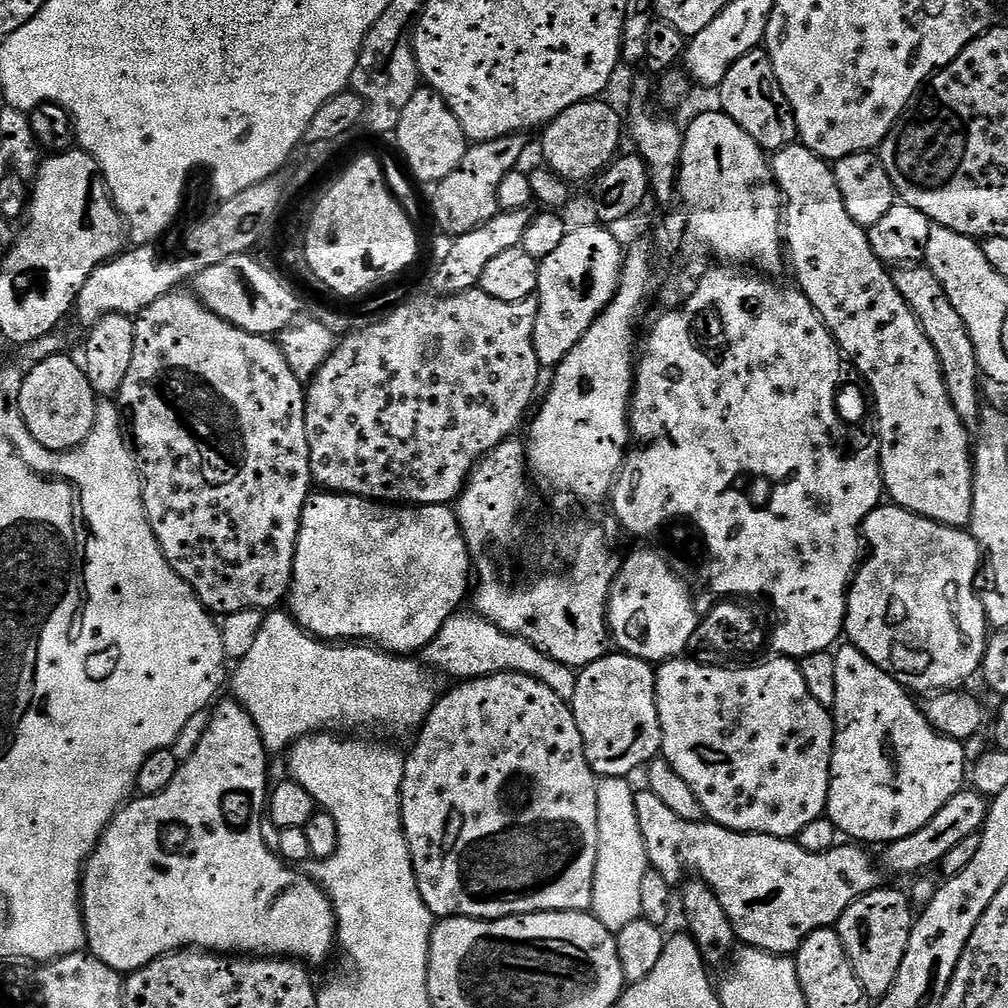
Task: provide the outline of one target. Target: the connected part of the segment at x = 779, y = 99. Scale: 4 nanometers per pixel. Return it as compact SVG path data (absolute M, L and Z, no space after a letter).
M757 50L738 58L734 66L726 74L718 89L719 107L758 142L765 153L779 152L788 144L797 143L796 119L794 110L782 94L782 86L778 86L778 78L774 74L774 66L770 62L767 51Z

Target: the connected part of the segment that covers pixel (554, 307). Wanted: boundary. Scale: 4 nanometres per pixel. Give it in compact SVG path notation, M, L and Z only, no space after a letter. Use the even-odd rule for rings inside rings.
M591 222L585 228L573 227L566 238L562 238L562 246L550 254L547 262L540 264L540 277L536 287L536 296L540 302L538 318L534 322L534 354L538 354L538 362L541 369L554 370L582 342L582 338L588 333L597 316L604 311L604 307L616 296L620 285L620 273L624 270L625 249L620 249L620 244L611 236L607 227L599 223ZM588 264L592 264L592 288L587 284Z

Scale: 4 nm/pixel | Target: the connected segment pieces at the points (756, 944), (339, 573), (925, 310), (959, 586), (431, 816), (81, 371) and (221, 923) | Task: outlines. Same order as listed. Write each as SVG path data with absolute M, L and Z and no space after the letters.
M647 790L636 792L634 810L638 810L638 826L646 842L651 871L662 874L662 878L666 878L666 882L673 886L679 885L689 874L706 881L710 890L718 894L718 902L722 902L722 910L726 910L737 937L747 947L770 952L774 956L795 954L800 943L811 932L817 932L819 928L832 928L855 900L867 892L875 892L878 887L876 868L860 846L837 846L829 852L810 854L802 850L795 839L783 840L777 836L735 832L711 822L686 822L686 818L678 818L674 810L668 809L658 794Z
M320 490L309 495L302 510L292 563L290 612L318 640L367 642L397 656L420 654L448 619L461 611L460 603L470 592L468 579L474 576L471 559L456 513L447 504L393 506Z
M900 266L892 272L892 281L902 294L906 306L916 315L916 321L922 326L926 338L930 338L930 346L938 354L940 369L946 382L946 390L950 400L954 402L954 410L958 410L958 418L964 427L972 430L979 425L980 410L980 384L982 377L978 358L974 358L974 342L970 342L970 330L966 330L966 322L958 318L958 310L946 298L946 290L942 290L942 282L934 278L934 274L926 266Z
M884 502L864 520L862 536L866 541L867 551L869 548L872 553L869 556L867 553L866 559L863 561L848 594L848 613L844 616L844 632L846 633L847 643L853 644L862 655L870 658L870 662L874 662L874 666L878 666L883 672L890 674L903 688L907 688L913 693L935 694L945 690L956 690L967 685L964 683L975 672L977 675L981 671L984 653L990 639L988 615L984 612L984 604L980 601L980 592L978 591L978 577L982 572L982 553L980 545L977 544L971 531L963 528L947 528L944 524L927 520L925 516L919 516L905 508L899 508L897 504Z
M513 672L465 680L452 687L456 688L450 689L446 696L441 695L432 705L430 714L415 733L416 745L412 753L407 753L404 762L400 813L422 902L426 902L436 918L473 916L475 920L501 920L507 916L525 916L531 912L589 911L598 862L598 777L588 764L571 703L558 698L550 686Z
M68 354L51 356L32 364L18 384L20 409L28 433L52 452L71 452L96 425L98 394L90 386L87 371L77 361L76 364Z
M221 699L211 709L208 731L203 734L193 753L181 763L178 774L174 774L174 782L170 782L170 786L166 786L162 794L140 796L125 804L112 819L108 829L104 831L104 837L100 839L95 852L84 866L82 907L84 909L84 929L88 935L87 947L91 955L97 956L99 960L106 962L106 966L110 966L121 974L137 972L138 969L144 968L160 956L181 950L196 949L213 954L239 954L244 958L291 958L313 966L312 964L322 963L331 954L332 948L334 952L337 947L336 915L324 889L314 883L309 876L304 875L303 871L281 860L270 847L270 840L264 837L266 805L270 795L270 785L268 786L268 782L270 783L270 753L264 748L262 738L258 734L258 726L254 726L248 711L235 699L223 700Z

